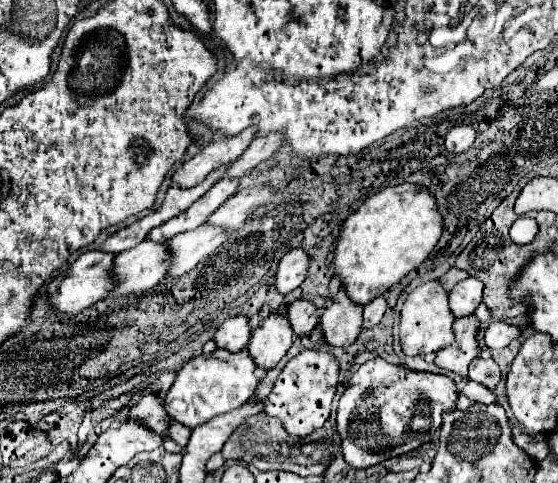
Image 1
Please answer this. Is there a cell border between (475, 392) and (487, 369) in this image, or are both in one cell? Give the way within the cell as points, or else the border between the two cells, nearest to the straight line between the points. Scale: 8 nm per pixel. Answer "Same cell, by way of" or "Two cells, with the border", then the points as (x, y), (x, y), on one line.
Two cells, with the border (469, 380), (472, 380), (473, 382), (478, 382), (479, 384), (485, 386), (485, 388), (488, 388), (490, 391), (493, 391)

